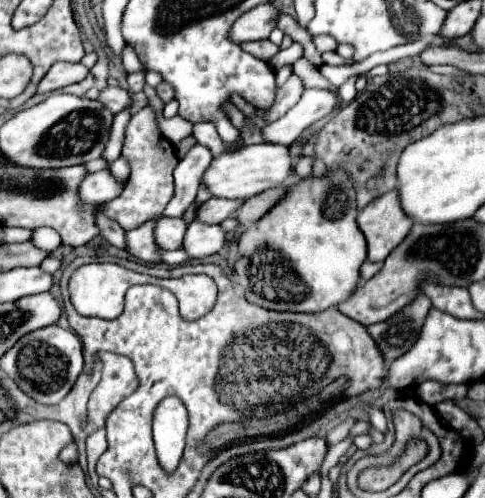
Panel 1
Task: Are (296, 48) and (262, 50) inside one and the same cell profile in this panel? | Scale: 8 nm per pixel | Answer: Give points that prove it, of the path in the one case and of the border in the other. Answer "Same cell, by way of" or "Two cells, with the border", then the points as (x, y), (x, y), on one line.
Two cells, with the border (267, 62), (269, 61), (269, 59), (272, 59), (280, 50)

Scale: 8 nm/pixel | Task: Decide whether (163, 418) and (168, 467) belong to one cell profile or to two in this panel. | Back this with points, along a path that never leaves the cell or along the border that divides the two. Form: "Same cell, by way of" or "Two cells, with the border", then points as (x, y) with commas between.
Same cell, by way of (167, 443)

